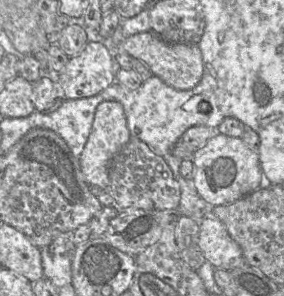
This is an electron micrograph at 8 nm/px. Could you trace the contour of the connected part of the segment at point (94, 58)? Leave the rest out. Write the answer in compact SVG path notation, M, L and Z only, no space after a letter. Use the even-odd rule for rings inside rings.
M89 41L85 49L59 74L58 83L66 100L87 98L99 94L115 82L119 67L113 50L102 42Z

